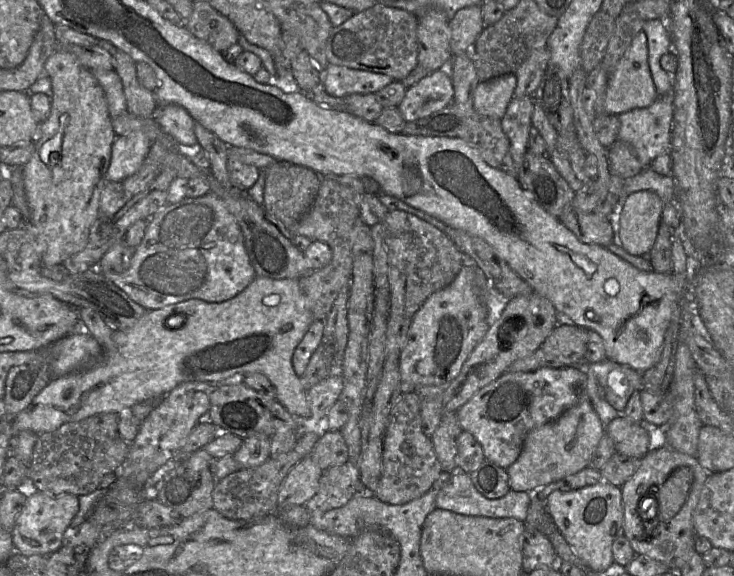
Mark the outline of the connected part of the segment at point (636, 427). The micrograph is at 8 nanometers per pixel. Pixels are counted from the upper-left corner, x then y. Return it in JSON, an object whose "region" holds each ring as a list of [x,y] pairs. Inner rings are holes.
{"region":[[[620,415],[605,428],[616,453],[642,459],[649,451],[650,436],[645,421],[636,423]]]}

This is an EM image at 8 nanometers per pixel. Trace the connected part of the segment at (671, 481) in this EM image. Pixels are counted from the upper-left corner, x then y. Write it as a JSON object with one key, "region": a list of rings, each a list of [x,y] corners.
{"region":[[[681,466],[676,468],[662,485],[657,486],[656,498],[660,502],[658,518],[661,521],[670,521],[680,511],[693,482],[693,470]]]}

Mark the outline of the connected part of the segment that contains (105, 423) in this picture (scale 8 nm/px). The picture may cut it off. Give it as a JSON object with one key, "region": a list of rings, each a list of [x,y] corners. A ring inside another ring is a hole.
{"region":[[[100,413],[80,421],[65,423],[56,430],[38,436],[29,467],[29,482],[38,492],[81,496],[96,490],[101,479],[108,473],[119,470],[125,460],[129,444],[118,432],[118,413]]]}

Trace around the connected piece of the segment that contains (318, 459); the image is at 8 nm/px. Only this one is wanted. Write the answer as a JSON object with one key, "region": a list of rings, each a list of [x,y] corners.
{"region":[[[341,431],[322,432],[309,455],[322,471],[349,460],[348,448]]]}

